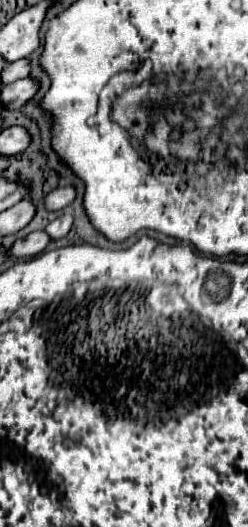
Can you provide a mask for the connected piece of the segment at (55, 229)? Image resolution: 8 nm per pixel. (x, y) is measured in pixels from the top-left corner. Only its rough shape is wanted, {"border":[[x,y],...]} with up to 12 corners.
{"border":[[61,214],[49,222],[45,232],[51,240],[67,236],[71,214]]}

